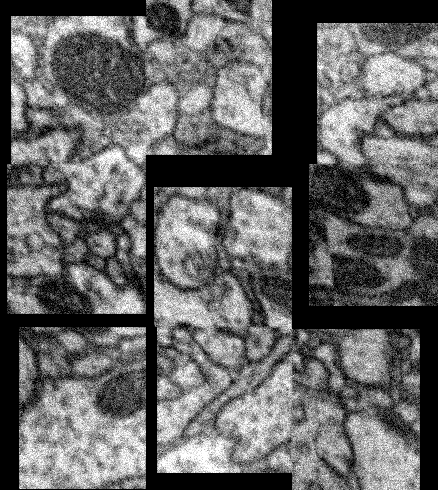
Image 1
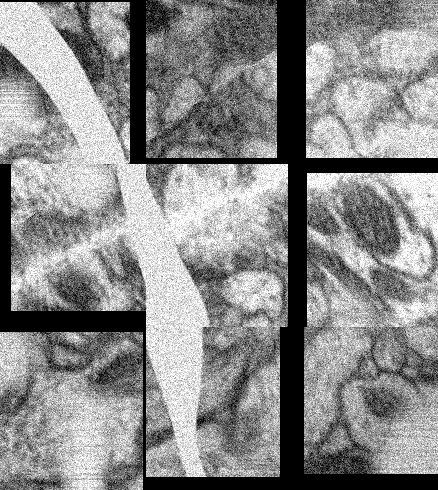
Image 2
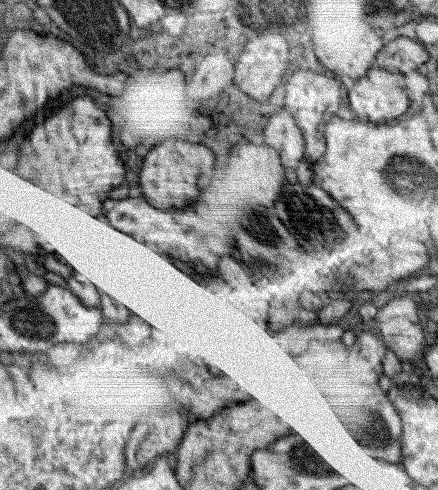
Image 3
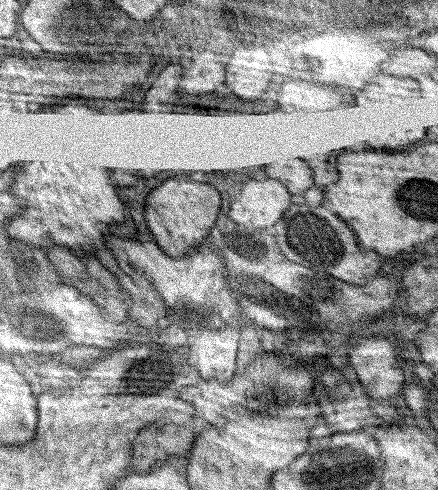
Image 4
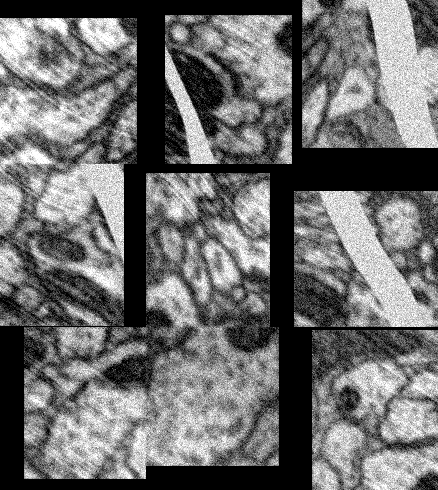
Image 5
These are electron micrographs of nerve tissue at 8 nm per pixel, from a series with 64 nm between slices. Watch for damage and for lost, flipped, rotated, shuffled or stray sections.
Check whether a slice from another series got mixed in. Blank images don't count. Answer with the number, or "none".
none

